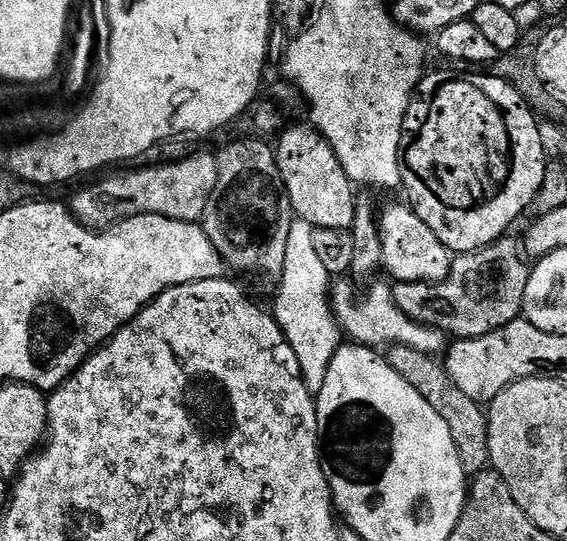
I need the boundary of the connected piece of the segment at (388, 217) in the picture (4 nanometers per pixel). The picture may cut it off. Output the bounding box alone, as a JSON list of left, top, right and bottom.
[378,203,454,284]

